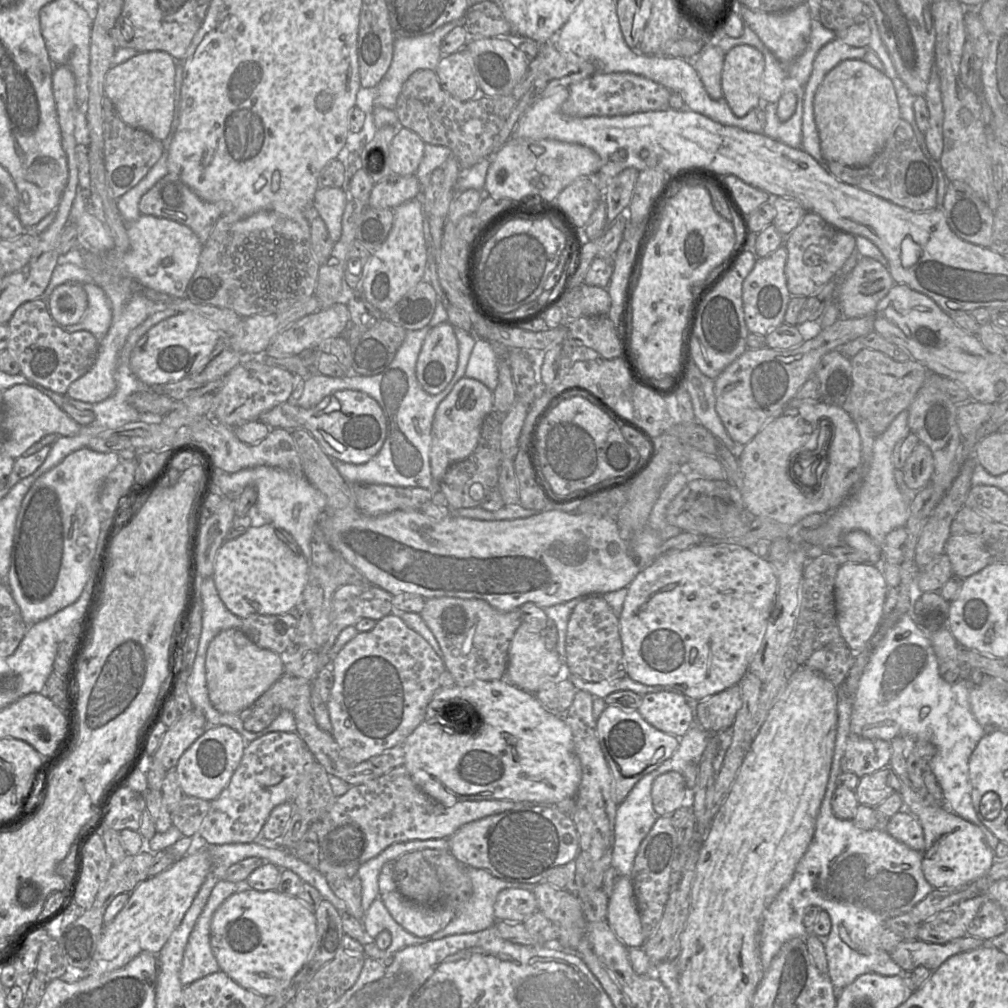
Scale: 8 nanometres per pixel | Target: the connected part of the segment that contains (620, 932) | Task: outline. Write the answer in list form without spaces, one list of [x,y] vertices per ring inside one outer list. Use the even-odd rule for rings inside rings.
[[[630,876],[621,877],[615,885],[608,904],[607,922],[626,947],[642,948],[645,944],[647,938]]]

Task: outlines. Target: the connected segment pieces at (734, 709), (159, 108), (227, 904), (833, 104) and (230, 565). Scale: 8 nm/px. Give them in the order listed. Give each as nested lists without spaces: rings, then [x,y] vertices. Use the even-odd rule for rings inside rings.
[[[734,685],[695,704],[695,718],[711,734],[731,730],[742,706],[741,688]]]
[[[164,51],[140,52],[122,64],[112,66],[105,78],[105,96],[112,102],[121,120],[133,128],[148,132],[161,141],[173,134],[176,118],[175,60],[180,59],[175,59]]]
[[[248,890],[228,897],[214,913],[210,944],[220,971],[241,987],[263,997],[288,987],[316,942],[316,919],[304,903],[277,891]]]
[[[847,59],[827,73],[813,103],[823,159],[864,167],[882,151],[901,119],[896,91],[885,73],[863,60]]]
[[[271,524],[250,527],[236,539],[225,541],[214,560],[214,580],[227,609],[241,619],[251,615],[279,615],[293,611],[308,581],[310,562],[294,538]]]

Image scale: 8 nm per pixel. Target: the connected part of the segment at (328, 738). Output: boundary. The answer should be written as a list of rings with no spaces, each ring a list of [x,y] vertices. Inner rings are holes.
[[[284,673],[250,707],[239,713],[244,729],[250,732],[260,732],[267,728],[283,710],[289,710],[295,718],[296,733],[305,742],[311,753],[329,776],[338,777],[351,786],[357,786],[376,780],[395,768],[395,759],[383,753],[359,764],[349,763],[342,758],[339,753],[338,744],[332,734],[324,731],[316,722],[314,710],[311,705],[311,687],[311,681]]]

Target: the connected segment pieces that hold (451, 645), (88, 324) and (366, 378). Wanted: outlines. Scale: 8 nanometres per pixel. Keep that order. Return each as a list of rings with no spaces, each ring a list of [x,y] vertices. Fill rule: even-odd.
[[[433,597],[426,599],[419,614],[435,636],[455,685],[469,686],[476,681],[505,678],[510,643],[523,622],[520,608],[504,612],[482,599]]]
[[[94,282],[82,285],[88,298],[88,307],[83,318],[76,324],[63,326],[53,323],[67,332],[89,331],[98,341],[106,335],[112,322],[112,309],[103,289]]]
[[[437,298],[435,312],[429,324],[421,329],[407,330],[393,361],[385,371],[379,374],[346,374],[343,377],[314,374],[307,378],[296,375],[298,384],[287,400],[292,405],[307,409],[317,405],[335,391],[359,390],[373,397],[384,411],[387,421],[386,439],[373,458],[362,464],[334,460],[335,467],[348,483],[421,487],[430,491],[439,489],[439,483],[434,480],[431,473],[431,428],[439,403],[450,393],[456,383],[448,383],[445,389],[437,394],[427,393],[417,379],[416,362],[429,331],[447,321],[447,310]]]

